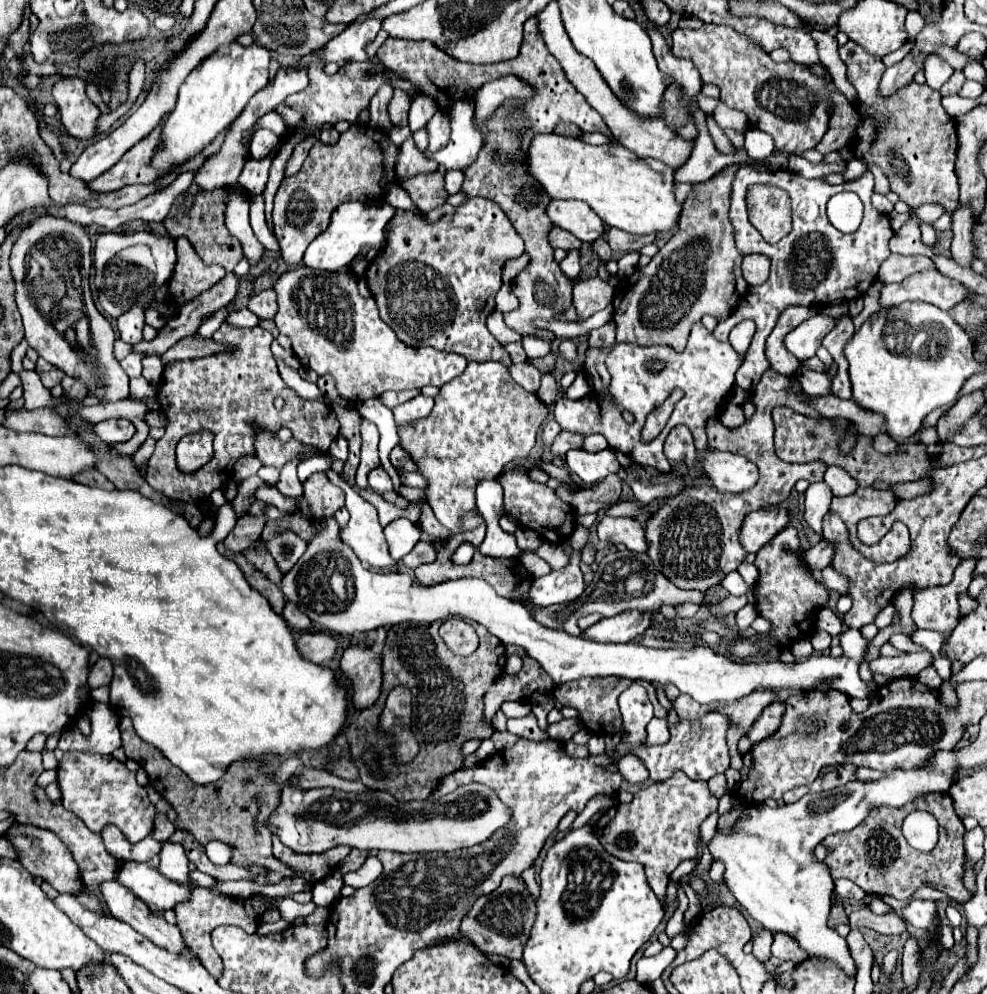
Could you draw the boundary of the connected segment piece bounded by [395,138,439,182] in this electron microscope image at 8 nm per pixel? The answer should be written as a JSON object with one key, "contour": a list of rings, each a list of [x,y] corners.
{"contour":[[[407,138],[407,140],[401,144],[399,156],[397,156],[397,166],[395,166],[399,180],[405,182],[405,180],[409,180],[409,178],[413,178],[413,176],[417,176],[417,174],[431,174],[431,172],[437,170],[437,166],[439,166],[437,162],[427,160],[427,158],[415,148],[413,138]]]}

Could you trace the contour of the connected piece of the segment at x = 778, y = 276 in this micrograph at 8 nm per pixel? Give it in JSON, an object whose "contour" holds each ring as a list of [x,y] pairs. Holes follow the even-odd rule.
{"contour":[[[739,168],[733,186],[731,186],[731,206],[729,206],[729,218],[733,222],[733,236],[737,240],[737,250],[741,254],[765,254],[771,260],[771,276],[765,284],[755,286],[753,292],[737,306],[737,310],[725,320],[719,322],[713,330],[713,336],[717,340],[727,340],[733,326],[737,326],[743,320],[753,320],[757,324],[757,332],[753,336],[753,342],[749,344],[743,364],[739,366],[735,374],[735,384],[741,386],[747,392],[753,392],[761,374],[769,368],[769,362],[765,358],[763,346],[767,336],[771,334],[777,318],[781,312],[789,306],[813,306],[815,304],[831,304],[837,300],[851,300],[861,296],[877,278],[879,266],[885,258],[889,258],[889,238],[893,236],[889,216],[877,212],[871,206],[871,194],[874,192],[874,178],[860,178],[849,184],[831,186],[821,180],[807,180],[807,178],[795,178],[788,170],[776,170],[767,172],[755,172],[753,168]],[[755,184],[773,184],[783,188],[791,198],[793,208],[793,230],[783,236],[777,244],[769,244],[763,240],[761,234],[757,234],[757,228],[749,222],[749,208],[745,202],[749,186]],[[851,190],[855,192],[863,204],[865,204],[865,216],[859,226],[859,230],[851,234],[839,232],[831,222],[827,222],[825,206],[831,196],[837,192]]]}

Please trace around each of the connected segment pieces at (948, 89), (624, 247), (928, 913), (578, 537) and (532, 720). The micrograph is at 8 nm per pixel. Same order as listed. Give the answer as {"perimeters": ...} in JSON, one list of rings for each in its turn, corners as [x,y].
{"perimeters":[[[[955,70],[953,72],[953,76],[941,86],[941,94],[943,96],[953,96],[953,94],[959,94],[959,90],[963,88],[963,84],[965,84],[965,76],[963,76],[963,72],[961,70]]],[[[611,228],[607,234],[607,240],[615,252],[631,252],[631,250],[639,252],[643,246],[647,246],[655,240],[655,234],[637,236],[637,234],[625,234],[625,230]]],[[[913,900],[901,910],[901,916],[905,922],[913,924],[915,928],[923,928],[923,930],[929,930],[935,914],[937,914],[937,906],[931,900]]],[[[577,526],[575,528],[575,532],[571,534],[571,544],[573,544],[573,548],[575,550],[581,550],[581,546],[585,546],[587,544],[587,536],[589,536],[589,532],[587,532],[587,528],[581,528],[581,526]]],[[[533,714],[525,716],[525,718],[513,718],[507,720],[507,730],[511,734],[517,734],[521,738],[531,738],[531,740],[539,740],[543,742],[545,738],[549,738],[539,726],[537,726],[537,718]]]]}

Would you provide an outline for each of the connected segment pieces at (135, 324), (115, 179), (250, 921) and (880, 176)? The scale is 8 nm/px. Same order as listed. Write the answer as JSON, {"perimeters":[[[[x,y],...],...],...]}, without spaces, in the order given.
{"perimeters":[[[[133,306],[133,310],[121,314],[117,320],[121,340],[127,344],[137,344],[143,340],[143,326],[145,326],[145,316],[139,306]]],[[[157,126],[145,140],[135,144],[113,168],[93,178],[93,182],[87,182],[87,188],[97,194],[107,194],[121,190],[127,184],[153,184],[157,176],[163,176],[161,172],[149,168],[149,160],[153,158],[157,148],[159,130],[161,126]]],[[[209,888],[193,890],[193,898],[189,898],[189,902],[179,902],[175,906],[175,914],[177,914],[177,926],[179,926],[187,946],[197,954],[197,958],[209,970],[209,974],[213,974],[213,978],[221,978],[221,974],[223,974],[223,962],[211,946],[213,928],[223,926],[223,924],[233,924],[243,930],[257,930],[257,926],[259,926],[259,914],[255,912],[251,898],[233,898],[227,894],[215,896]]],[[[869,164],[869,170],[875,174],[875,192],[887,194],[889,192],[889,180],[887,180],[887,176],[877,166],[873,166],[873,164]]]]}

